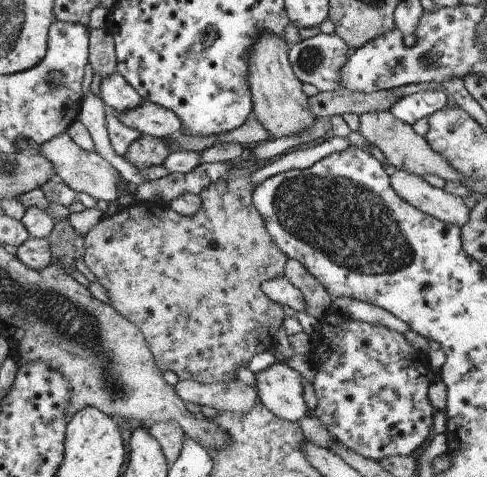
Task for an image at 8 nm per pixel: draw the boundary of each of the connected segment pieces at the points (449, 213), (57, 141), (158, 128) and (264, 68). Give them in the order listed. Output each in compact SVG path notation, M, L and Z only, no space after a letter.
M397 170L390 177L390 185L408 204L423 213L440 219L440 222L464 226L471 209L461 197L453 196L425 181L422 176Z
M60 133L60 136L50 138L48 142L40 145L38 154L45 156L54 166L54 177L59 178L66 186L73 188L78 194L84 192L98 201L113 202L120 196L120 190L124 188L119 172L107 160L104 160L96 151L88 152L76 145L76 142L68 135Z
M143 100L142 106L132 108L124 114L116 115L118 120L142 135L167 138L177 134L182 128L178 114L154 102Z
M260 34L248 50L248 75L250 92L253 100L253 114L263 128L269 133L269 140L282 136L296 136L312 128L316 116L312 116L309 97L303 92L303 83L294 74L288 58L290 44L276 34Z

